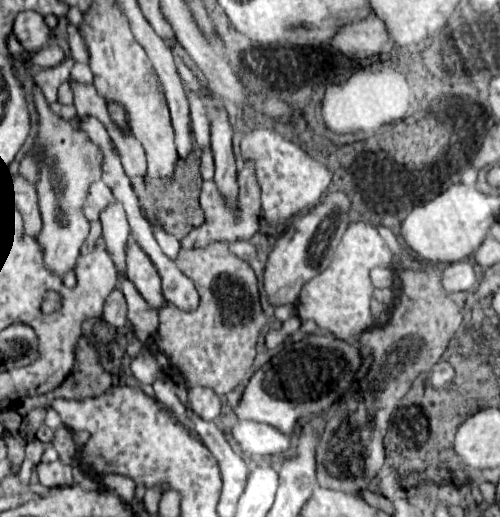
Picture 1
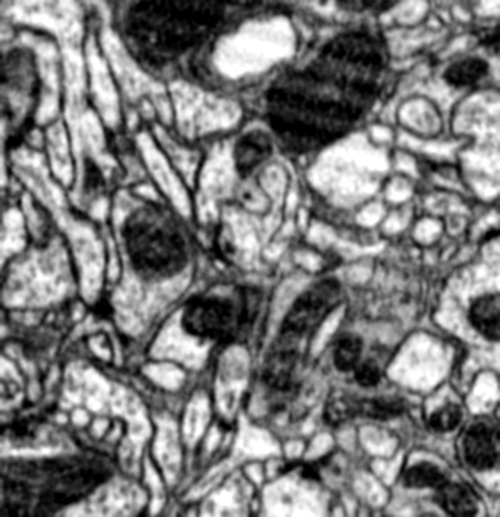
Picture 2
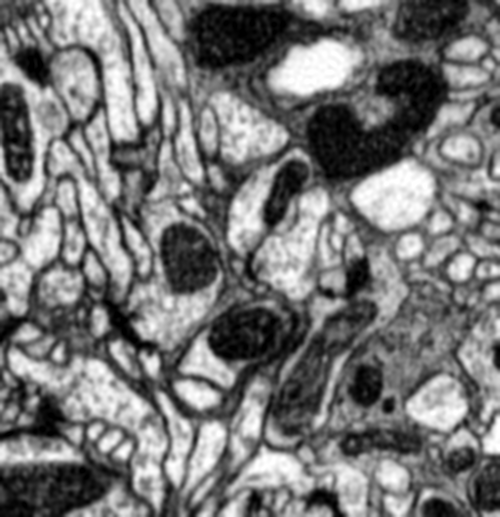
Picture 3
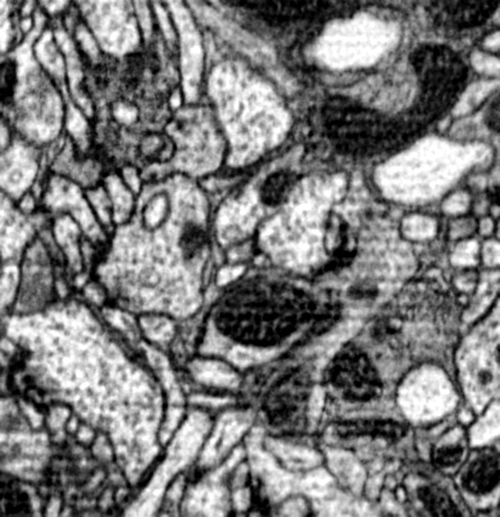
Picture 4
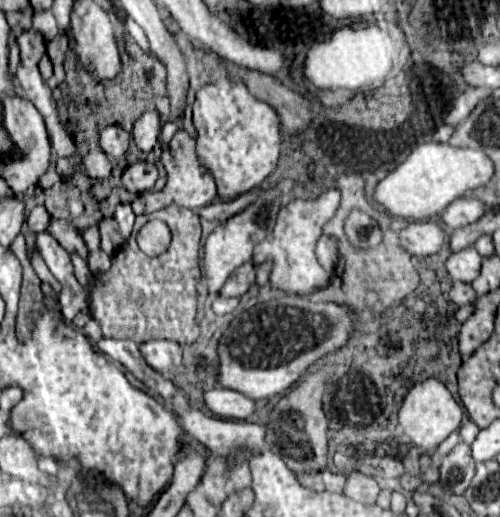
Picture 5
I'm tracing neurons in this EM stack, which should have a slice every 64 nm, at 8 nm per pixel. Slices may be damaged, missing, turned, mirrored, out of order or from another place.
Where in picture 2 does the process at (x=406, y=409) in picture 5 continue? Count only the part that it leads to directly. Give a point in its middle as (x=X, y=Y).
(x=424, y=361)

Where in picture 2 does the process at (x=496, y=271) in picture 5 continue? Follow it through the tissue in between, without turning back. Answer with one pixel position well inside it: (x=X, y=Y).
(x=438, y=203)

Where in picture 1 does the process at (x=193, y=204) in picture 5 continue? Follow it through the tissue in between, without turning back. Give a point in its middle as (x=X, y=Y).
(x=221, y=226)

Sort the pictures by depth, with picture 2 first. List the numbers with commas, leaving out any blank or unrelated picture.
2, 3, 1, 4, 5

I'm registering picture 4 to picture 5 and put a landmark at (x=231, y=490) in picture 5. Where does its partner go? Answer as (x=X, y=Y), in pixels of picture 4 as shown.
(x=222, y=464)

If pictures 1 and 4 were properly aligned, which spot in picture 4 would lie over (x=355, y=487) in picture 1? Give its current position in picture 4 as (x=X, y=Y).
(x=294, y=428)

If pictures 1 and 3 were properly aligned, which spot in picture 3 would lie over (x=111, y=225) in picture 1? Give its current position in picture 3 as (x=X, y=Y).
(x=67, y=179)

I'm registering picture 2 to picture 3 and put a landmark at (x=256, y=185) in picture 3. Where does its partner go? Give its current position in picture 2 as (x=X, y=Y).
(x=217, y=166)

